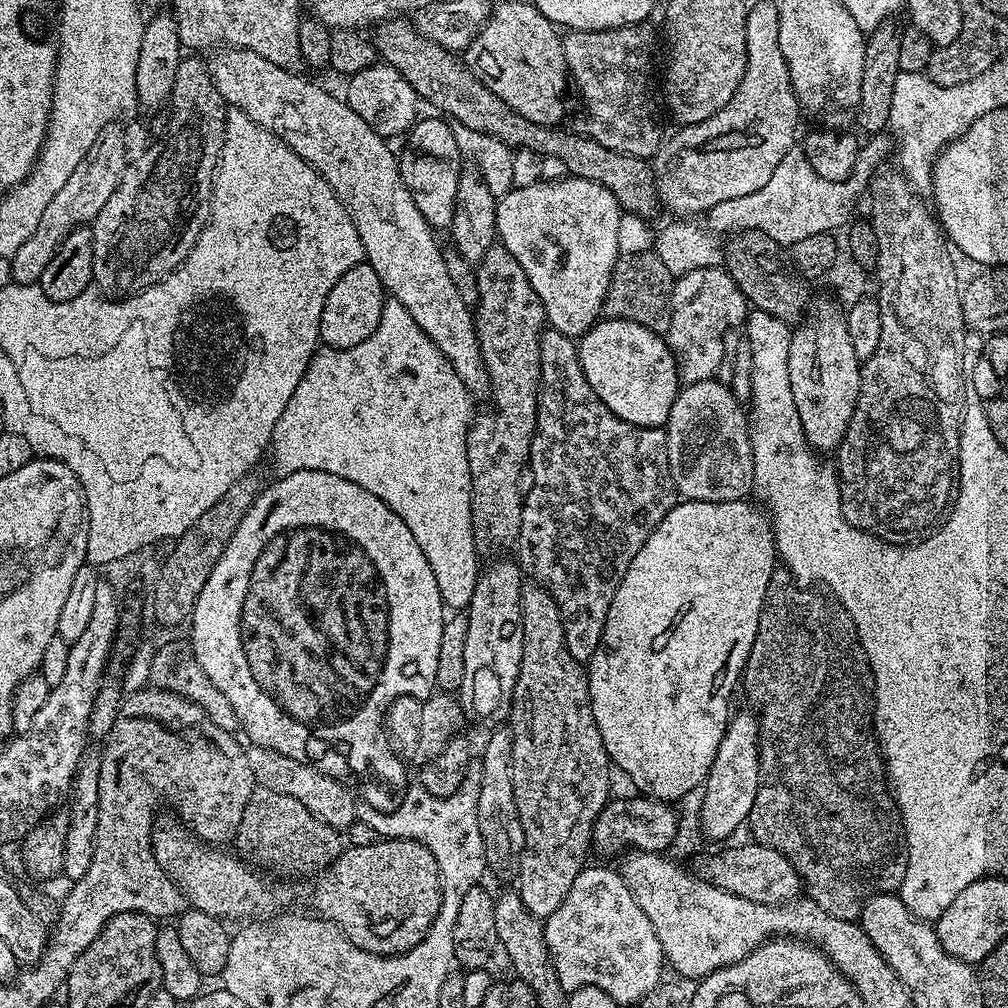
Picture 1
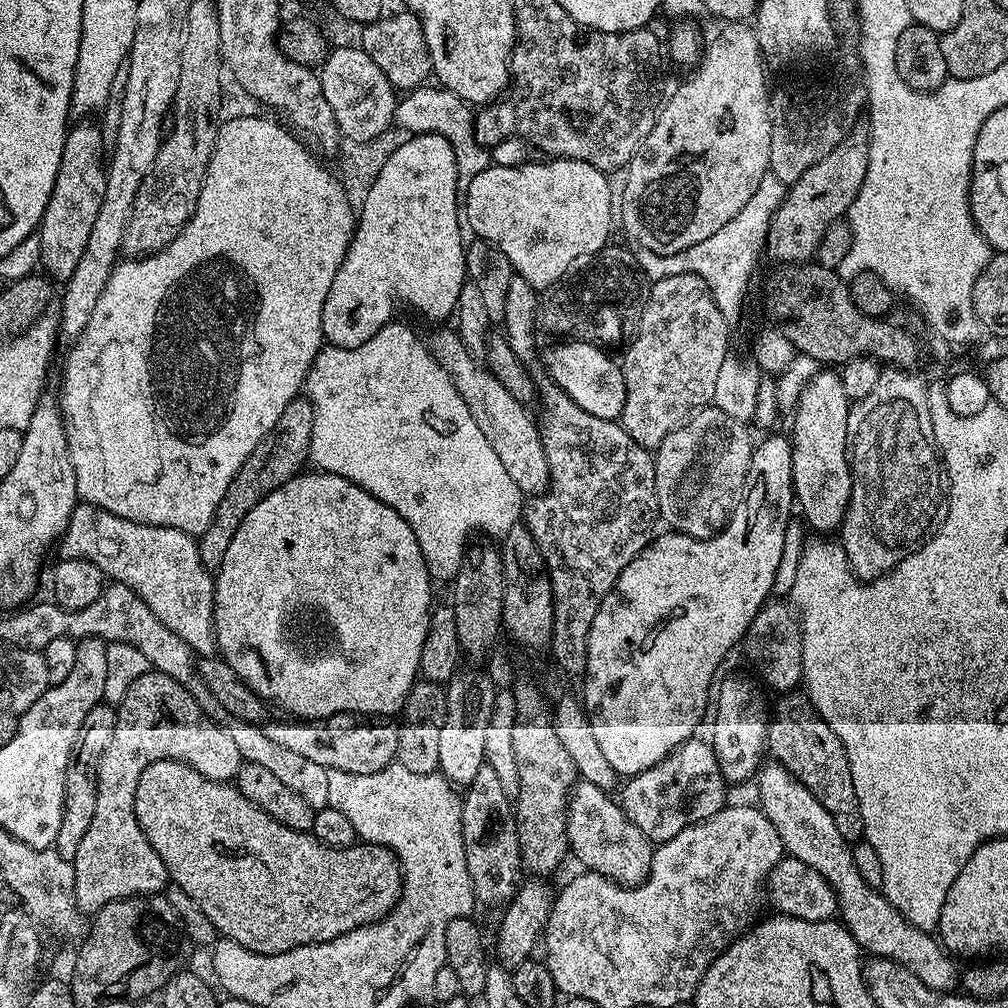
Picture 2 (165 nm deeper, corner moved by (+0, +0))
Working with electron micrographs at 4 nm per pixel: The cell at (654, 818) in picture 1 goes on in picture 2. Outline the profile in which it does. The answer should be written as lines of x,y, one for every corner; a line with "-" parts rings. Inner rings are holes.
693,738
678,745
662,762
642,770
637,776
627,777
624,789
619,789
620,809
642,830
650,842
674,838
679,831
692,824
708,820
726,807
728,796
722,770
719,769
715,750
707,739

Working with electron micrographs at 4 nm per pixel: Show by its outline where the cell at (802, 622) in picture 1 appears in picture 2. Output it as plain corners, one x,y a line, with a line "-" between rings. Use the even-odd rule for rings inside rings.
784,694
776,704
776,713
770,716
767,734
767,751
773,752
775,763
793,776
837,822
845,833
859,833
862,825
856,811
856,795
850,774
850,762
842,742
830,730
830,726
803,695

